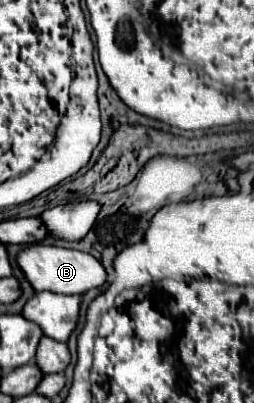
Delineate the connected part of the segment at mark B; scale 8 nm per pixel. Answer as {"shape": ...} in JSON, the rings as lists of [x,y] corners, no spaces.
{"shape":[[[32,244],[18,252],[18,266],[24,270],[26,280],[32,284],[36,292],[56,292],[56,294],[82,294],[90,288],[98,288],[106,280],[106,270],[96,258],[90,254],[82,254],[78,250],[60,248],[54,244]]]}

